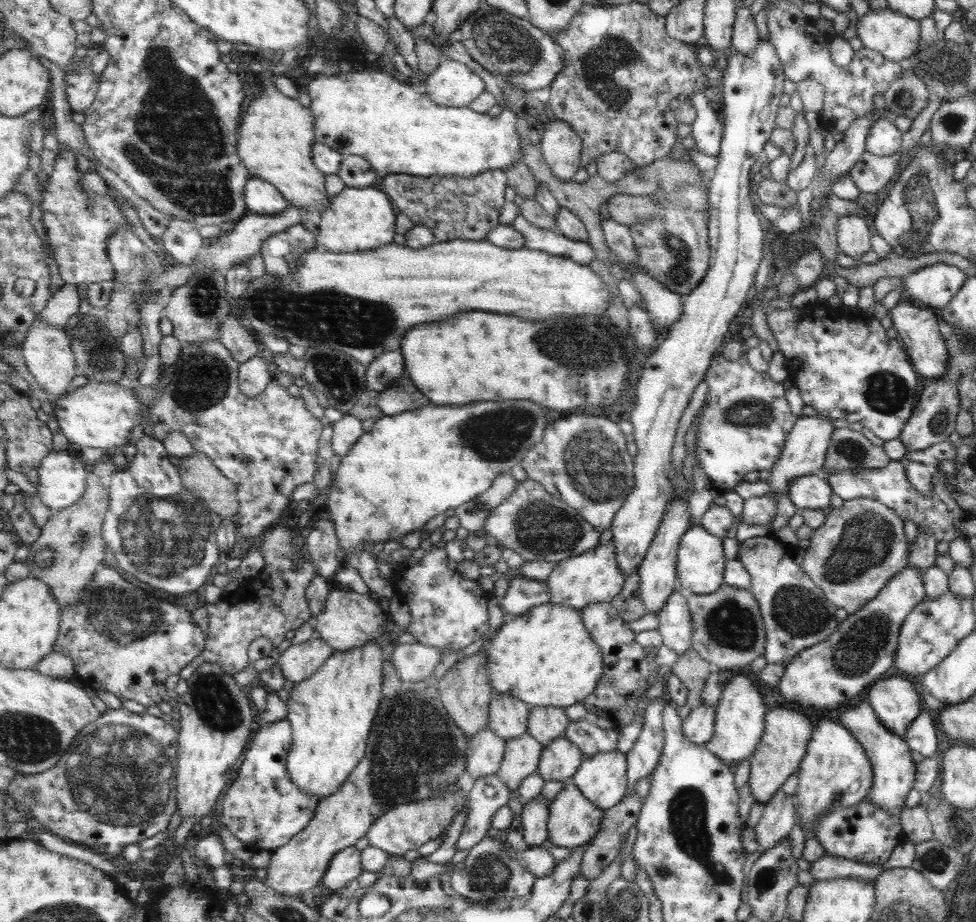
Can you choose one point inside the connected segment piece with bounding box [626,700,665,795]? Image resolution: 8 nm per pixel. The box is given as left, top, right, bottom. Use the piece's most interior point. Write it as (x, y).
(646, 754)

